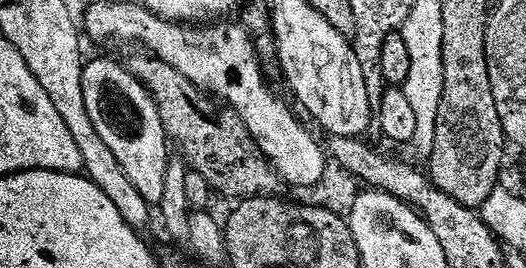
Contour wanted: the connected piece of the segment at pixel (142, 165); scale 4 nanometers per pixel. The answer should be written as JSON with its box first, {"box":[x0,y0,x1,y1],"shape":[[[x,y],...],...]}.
{"box":[84,58,170,204],"shape":[[[96,58],[84,68],[84,95],[86,112],[90,112],[90,120],[94,120],[98,136],[102,136],[102,141],[110,147],[110,152],[114,152],[118,164],[122,164],[122,172],[126,172],[134,188],[142,192],[142,200],[158,204],[166,189],[170,139],[150,92],[128,71],[123,61]]]}

